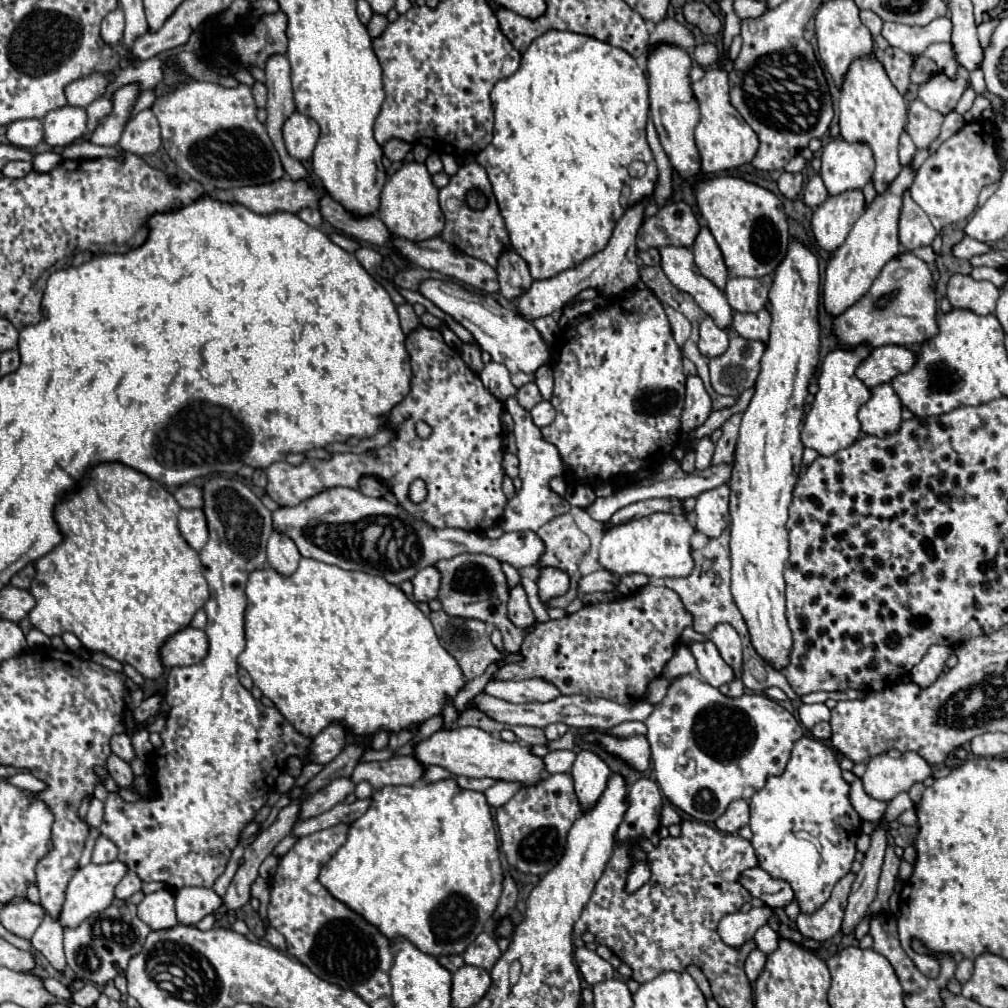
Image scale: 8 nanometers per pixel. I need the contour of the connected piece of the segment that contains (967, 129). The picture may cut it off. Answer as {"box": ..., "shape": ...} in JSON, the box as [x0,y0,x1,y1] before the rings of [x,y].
{"box":[911,121,1001,233],"shape":[[[991,121],[967,123],[961,131],[941,143],[937,153],[919,167],[911,185],[911,197],[929,215],[937,233],[955,221],[971,217],[977,207],[979,191],[1001,177],[993,131],[995,125]]]}

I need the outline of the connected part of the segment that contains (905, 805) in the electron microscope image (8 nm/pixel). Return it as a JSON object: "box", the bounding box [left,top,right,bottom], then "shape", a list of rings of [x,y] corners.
{"box":[885,792,915,821],"shape":[[[907,792],[899,793],[895,799],[891,799],[889,801],[889,807],[887,807],[887,813],[885,813],[885,821],[895,821],[903,811],[907,811],[907,809],[913,809],[915,805],[913,805],[913,801],[909,799],[909,795]]]}

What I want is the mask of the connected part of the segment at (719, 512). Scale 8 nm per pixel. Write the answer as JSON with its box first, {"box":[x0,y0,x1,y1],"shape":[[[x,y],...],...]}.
{"box":[695,485,729,537],"shape":[[[729,485],[705,491],[697,497],[695,529],[707,537],[719,537],[729,525]]]}

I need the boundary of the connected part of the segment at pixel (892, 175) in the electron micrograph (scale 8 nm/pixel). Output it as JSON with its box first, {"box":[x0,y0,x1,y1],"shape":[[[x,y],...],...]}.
{"box":[839,57,907,195],"shape":[[[875,57],[853,61],[847,73],[847,79],[841,87],[839,127],[841,127],[841,137],[847,143],[865,143],[871,147],[873,159],[875,159],[875,171],[871,181],[877,195],[885,193],[887,187],[901,173],[901,165],[897,159],[897,145],[899,145],[899,135],[903,133],[905,121],[907,121],[907,107],[905,107],[903,95],[897,93],[897,89],[891,85],[883,65]]]}

